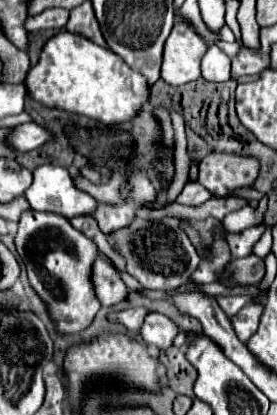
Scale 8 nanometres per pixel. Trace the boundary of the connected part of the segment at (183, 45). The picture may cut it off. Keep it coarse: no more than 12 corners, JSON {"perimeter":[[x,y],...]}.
{"perimeter":[[176,22],[164,46],[162,78],[198,80],[206,40]]}

